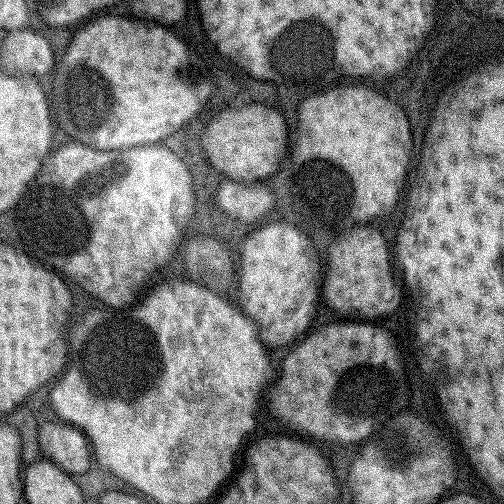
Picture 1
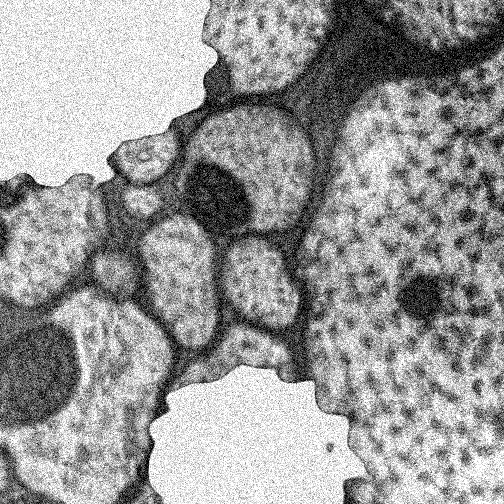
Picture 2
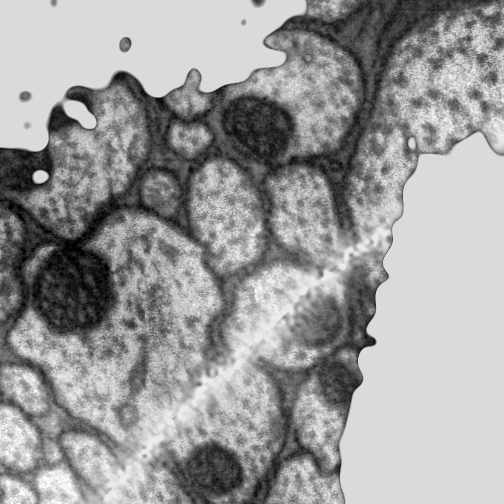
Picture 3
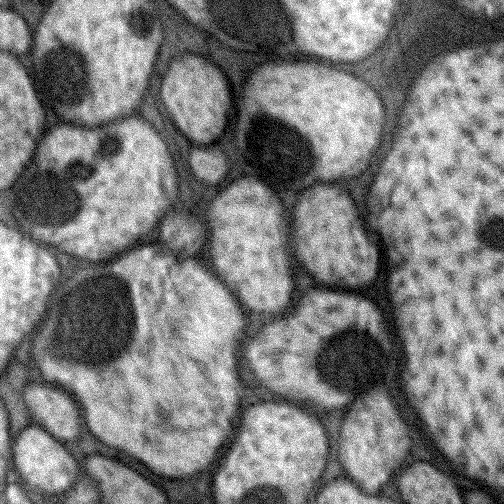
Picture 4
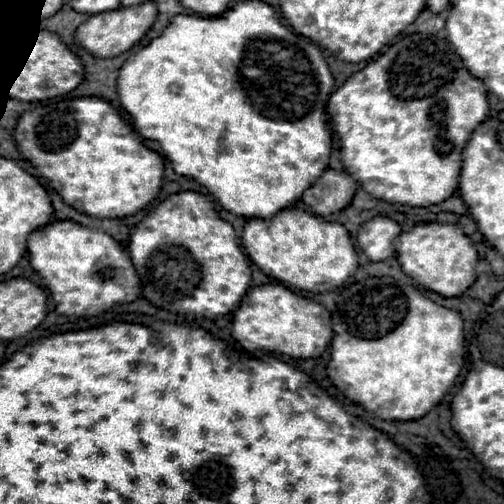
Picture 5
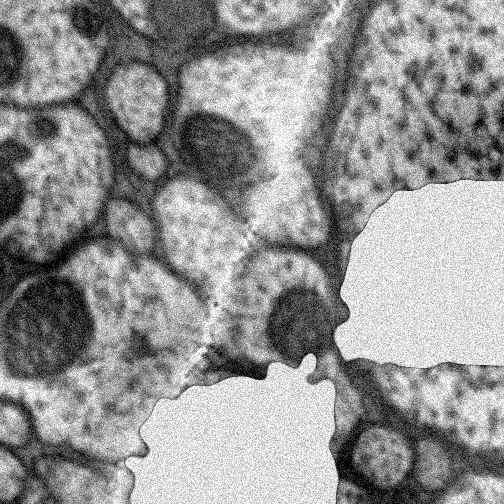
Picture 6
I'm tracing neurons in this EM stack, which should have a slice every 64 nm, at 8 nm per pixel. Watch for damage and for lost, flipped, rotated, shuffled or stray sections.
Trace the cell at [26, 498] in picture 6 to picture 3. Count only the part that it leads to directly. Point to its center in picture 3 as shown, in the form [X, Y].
[54, 455]

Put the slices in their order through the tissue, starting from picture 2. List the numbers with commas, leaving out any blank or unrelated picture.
2, 4, 6, 5, 1, 3

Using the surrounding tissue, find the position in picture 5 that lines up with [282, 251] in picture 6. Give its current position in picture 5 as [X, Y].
[241, 290]

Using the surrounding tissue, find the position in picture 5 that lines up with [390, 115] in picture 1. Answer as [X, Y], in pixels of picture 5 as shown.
[420, 402]

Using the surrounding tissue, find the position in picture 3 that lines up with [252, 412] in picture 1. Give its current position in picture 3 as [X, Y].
[201, 347]

